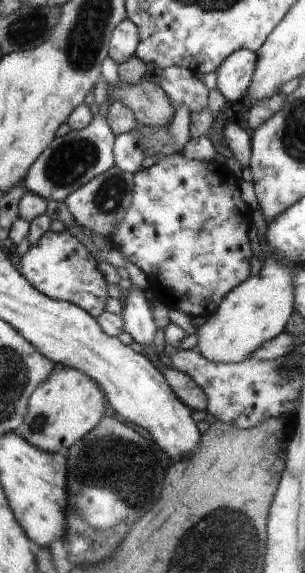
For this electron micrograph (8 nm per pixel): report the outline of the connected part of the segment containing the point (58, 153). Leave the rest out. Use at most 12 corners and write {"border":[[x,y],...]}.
{"border":[[95,114],[52,142],[26,191],[46,201],[115,166],[115,134]]}

